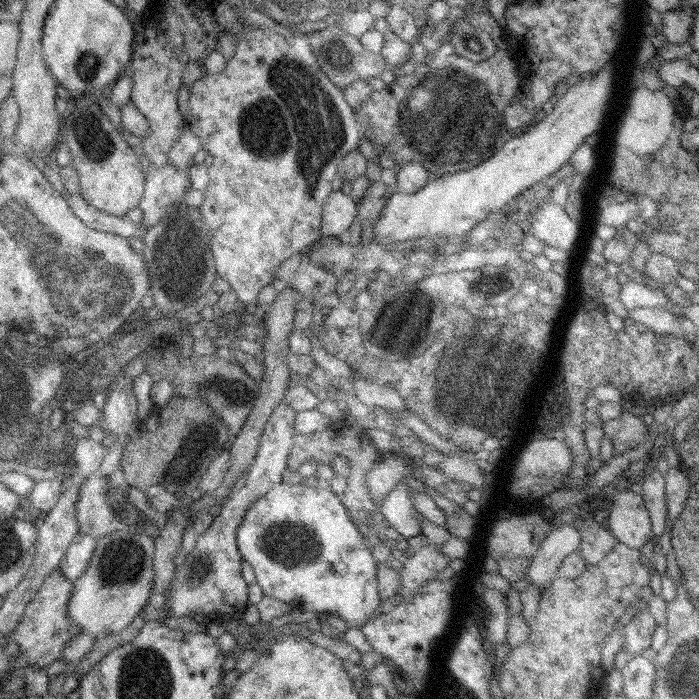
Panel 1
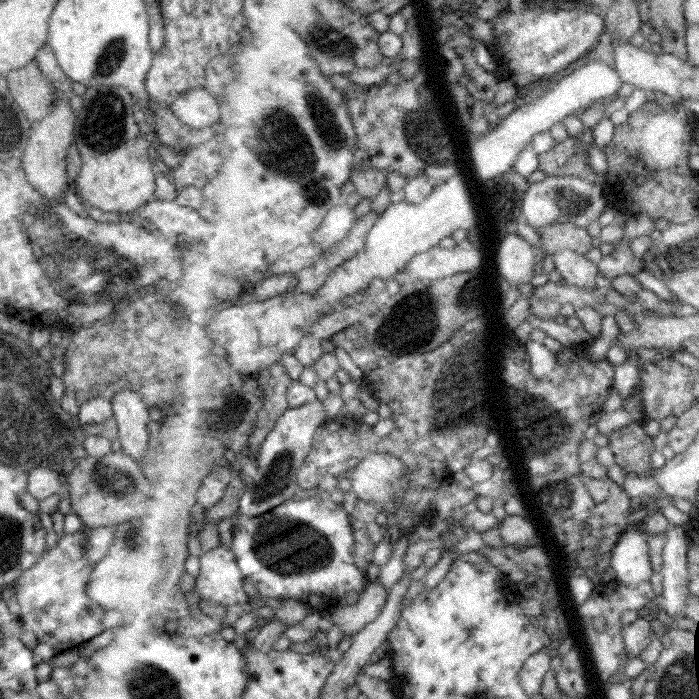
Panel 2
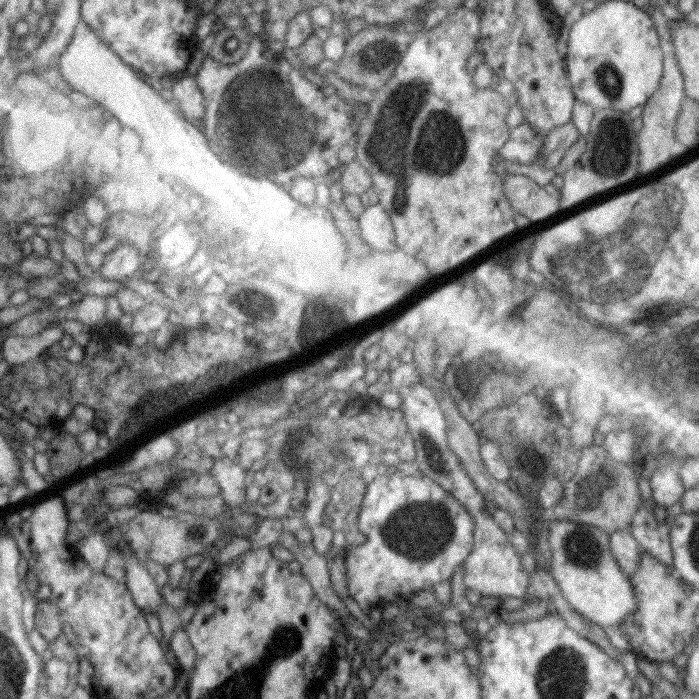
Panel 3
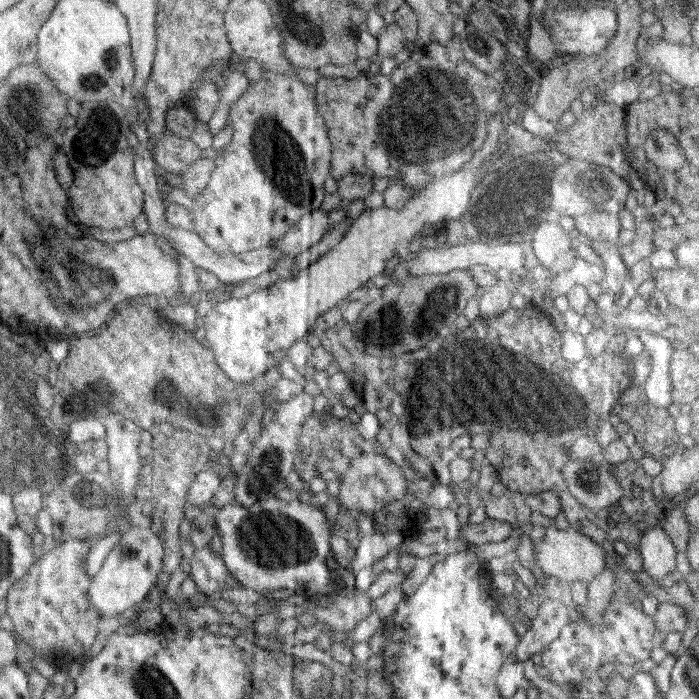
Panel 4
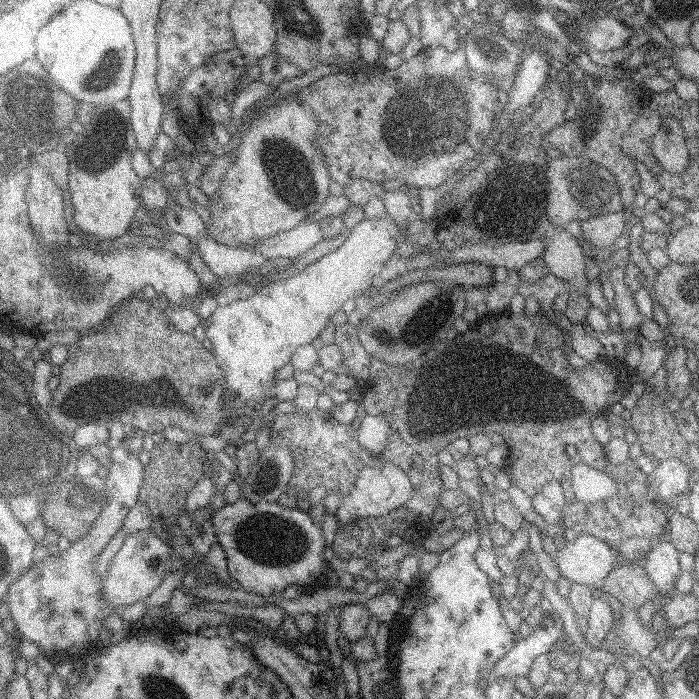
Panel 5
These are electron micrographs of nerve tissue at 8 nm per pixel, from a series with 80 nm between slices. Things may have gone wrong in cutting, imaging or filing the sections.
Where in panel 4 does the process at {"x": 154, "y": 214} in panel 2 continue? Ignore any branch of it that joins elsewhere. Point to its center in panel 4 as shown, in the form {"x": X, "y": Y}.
{"x": 234, "y": 269}

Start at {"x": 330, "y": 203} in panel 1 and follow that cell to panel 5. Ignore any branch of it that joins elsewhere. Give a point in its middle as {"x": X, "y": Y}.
{"x": 290, "y": 244}

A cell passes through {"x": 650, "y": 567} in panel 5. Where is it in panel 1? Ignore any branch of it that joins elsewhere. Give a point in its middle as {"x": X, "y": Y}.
{"x": 630, "y": 524}

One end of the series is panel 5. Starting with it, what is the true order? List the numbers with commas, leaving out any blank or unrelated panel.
5, 4, 2, 3, 1

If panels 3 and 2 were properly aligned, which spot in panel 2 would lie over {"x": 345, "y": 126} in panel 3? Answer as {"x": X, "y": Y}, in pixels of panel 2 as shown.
{"x": 376, "y": 118}

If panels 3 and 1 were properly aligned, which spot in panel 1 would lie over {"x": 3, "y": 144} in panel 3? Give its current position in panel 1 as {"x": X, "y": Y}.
{"x": 678, "y": 127}

